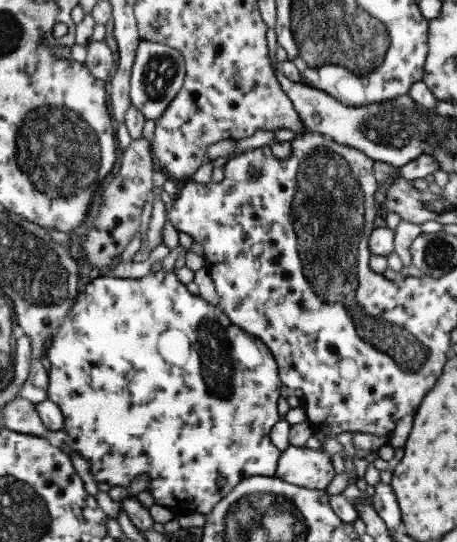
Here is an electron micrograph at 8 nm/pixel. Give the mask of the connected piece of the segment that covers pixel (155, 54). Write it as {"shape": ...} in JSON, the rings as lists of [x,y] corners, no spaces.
{"shape":[[[142,40],[139,44],[136,61],[132,70],[130,96],[135,107],[144,113],[146,119],[156,122],[175,100],[175,96],[186,80],[186,59],[170,45],[156,41]]]}

